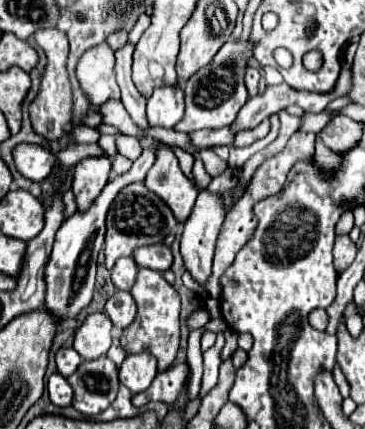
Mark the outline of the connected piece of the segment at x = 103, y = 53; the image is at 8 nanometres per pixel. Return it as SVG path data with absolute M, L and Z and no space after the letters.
M107 42L83 54L77 64L77 78L95 106L101 106L107 100L119 100L119 86L115 80L115 56Z

